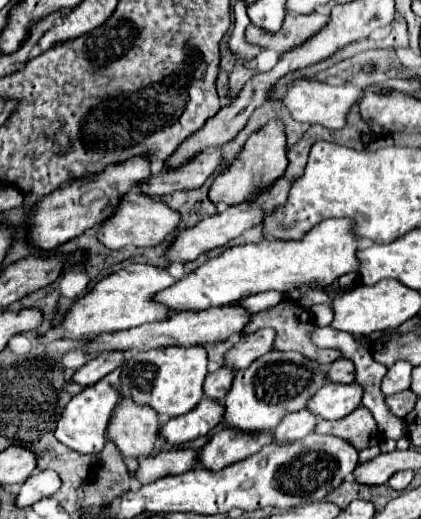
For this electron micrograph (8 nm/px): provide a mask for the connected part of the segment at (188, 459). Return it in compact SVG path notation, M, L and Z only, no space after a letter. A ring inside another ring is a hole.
M172 448L168 452L164 450L154 456L142 458L134 476L140 484L150 484L150 482L164 478L164 476L184 474L190 470L190 466L194 466L194 450Z

